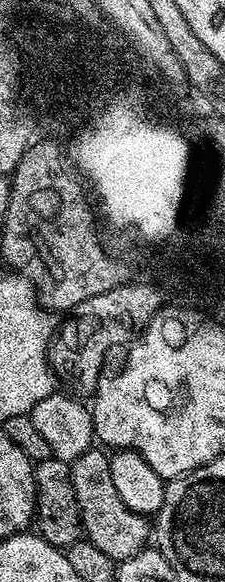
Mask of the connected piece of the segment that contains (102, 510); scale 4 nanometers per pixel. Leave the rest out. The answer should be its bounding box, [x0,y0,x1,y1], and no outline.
[71,447,151,563]

